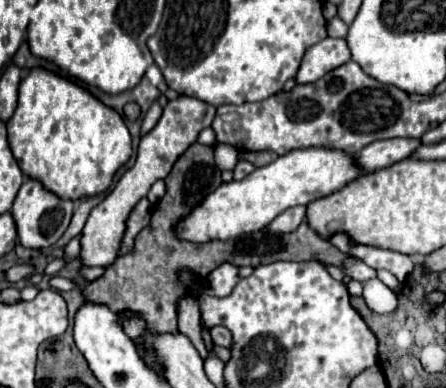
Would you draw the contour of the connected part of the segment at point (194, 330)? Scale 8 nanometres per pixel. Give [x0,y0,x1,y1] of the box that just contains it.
[177,296,209,360]

